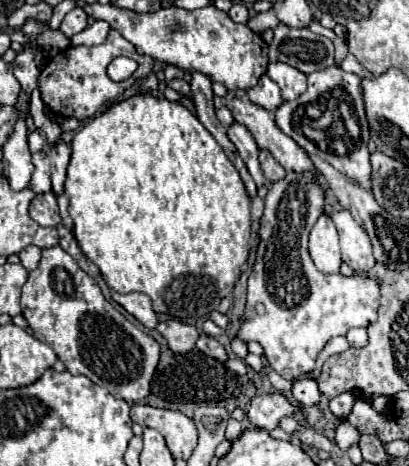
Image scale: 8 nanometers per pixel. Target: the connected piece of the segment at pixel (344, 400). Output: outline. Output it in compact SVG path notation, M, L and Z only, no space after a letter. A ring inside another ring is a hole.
M342 393L338 397L334 397L330 401L330 411L340 419L340 421L346 421L348 415L352 413L352 407L354 407L354 395L352 393Z

